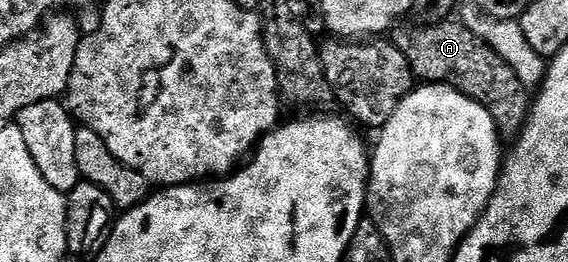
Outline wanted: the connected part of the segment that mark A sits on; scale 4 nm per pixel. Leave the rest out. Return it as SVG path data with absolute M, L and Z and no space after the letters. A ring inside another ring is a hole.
M451 18L423 26L427 28L402 27L394 29L393 42L401 50L401 54L405 54L416 81L447 84L457 89L489 110L495 127L504 137L518 137L527 121L529 89L521 82L521 78L517 78L517 74L513 74L513 70L503 61L501 54L497 54L497 50L477 38L477 34L473 34L461 22Z

